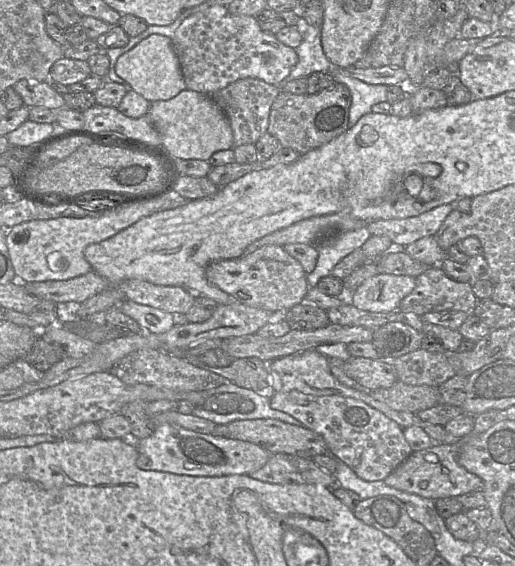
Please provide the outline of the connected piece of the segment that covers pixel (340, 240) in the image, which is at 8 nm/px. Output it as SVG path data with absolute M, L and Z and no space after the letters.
M367 227L343 233L330 233L318 242L319 256L315 269L307 274L309 288L316 287L318 282L331 275L333 268L344 257L359 249L371 237Z

